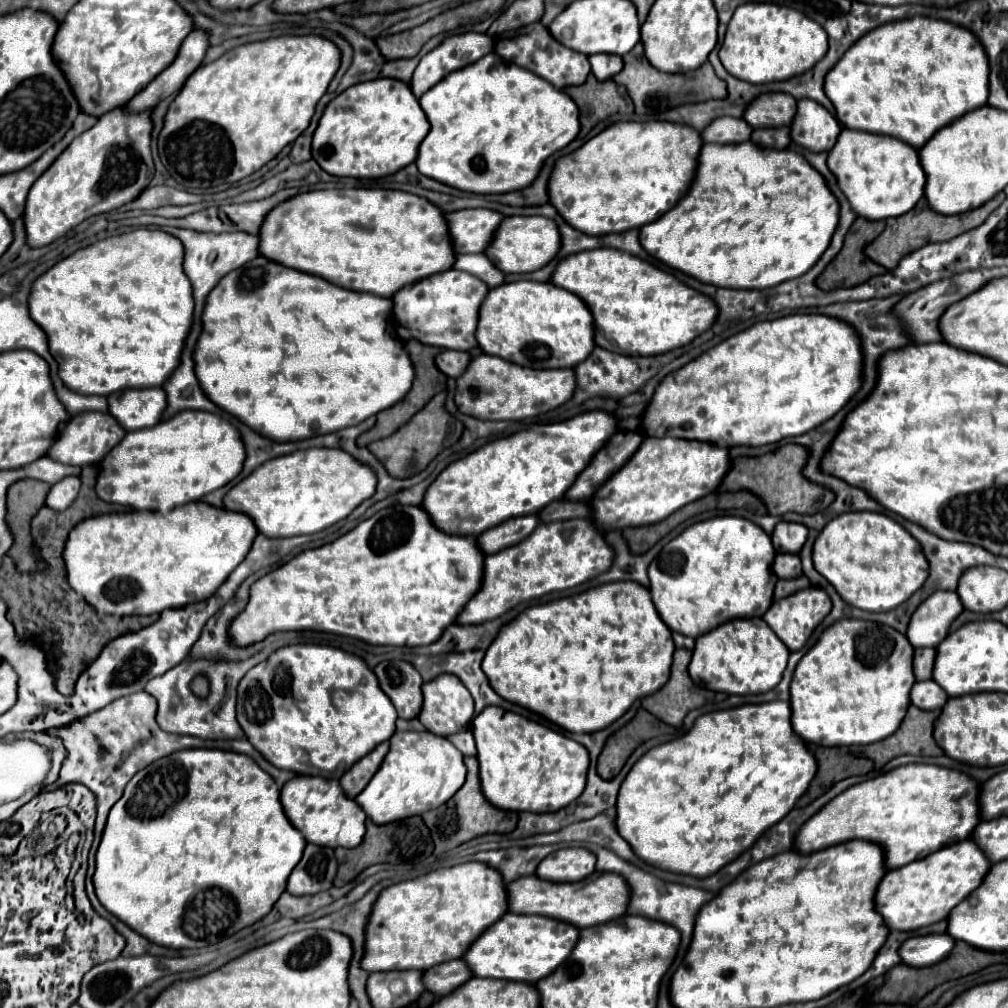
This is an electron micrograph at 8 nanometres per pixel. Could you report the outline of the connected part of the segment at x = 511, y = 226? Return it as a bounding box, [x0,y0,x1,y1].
[483,216,559,272]

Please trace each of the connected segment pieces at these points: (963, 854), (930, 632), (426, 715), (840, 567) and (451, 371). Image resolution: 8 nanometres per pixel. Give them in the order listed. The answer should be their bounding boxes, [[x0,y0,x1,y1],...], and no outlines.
[[875,840,989,932],[907,592,963,648],[417,676,473,736],[813,512,929,612],[435,352,469,378]]

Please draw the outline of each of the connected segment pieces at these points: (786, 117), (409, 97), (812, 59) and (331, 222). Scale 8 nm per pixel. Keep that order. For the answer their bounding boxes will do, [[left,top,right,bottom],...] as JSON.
[[743,92,797,128],[313,78,429,178],[719,4,827,84],[259,190,451,298]]

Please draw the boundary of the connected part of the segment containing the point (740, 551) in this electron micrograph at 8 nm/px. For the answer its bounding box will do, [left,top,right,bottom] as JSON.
[649,516,777,638]

